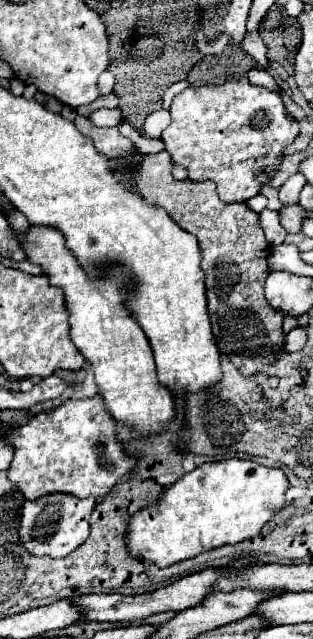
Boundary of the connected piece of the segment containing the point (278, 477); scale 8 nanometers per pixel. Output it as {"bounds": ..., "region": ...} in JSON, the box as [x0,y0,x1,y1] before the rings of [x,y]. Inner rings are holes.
{"bounds":[129,460,289,568],"region":[[[219,460],[219,462],[205,462],[197,466],[193,472],[185,474],[177,480],[171,488],[165,490],[161,502],[153,508],[143,508],[137,512],[135,518],[129,522],[129,550],[133,556],[143,556],[151,560],[157,568],[167,568],[171,564],[189,560],[201,552],[237,544],[249,538],[255,538],[263,524],[269,522],[275,514],[279,514],[285,506],[285,492],[289,490],[289,478],[281,468],[257,466],[253,460]]]}

